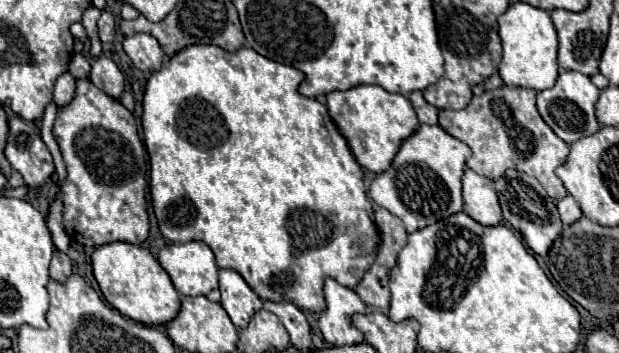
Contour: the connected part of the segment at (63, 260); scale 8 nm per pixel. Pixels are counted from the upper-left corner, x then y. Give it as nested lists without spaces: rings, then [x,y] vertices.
[[[54,250],[52,262],[50,262],[50,278],[56,282],[64,282],[72,274],[72,262],[68,254]]]

